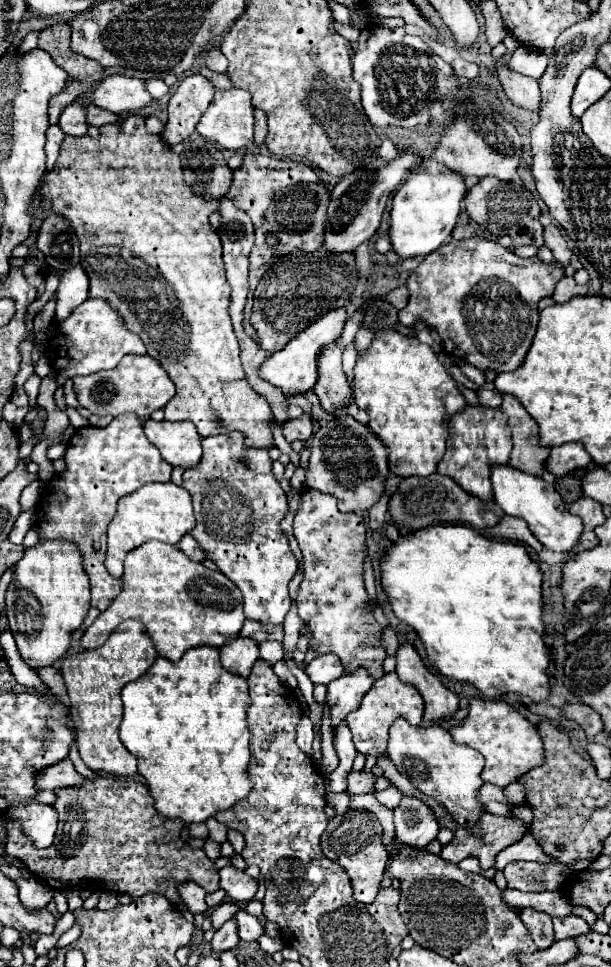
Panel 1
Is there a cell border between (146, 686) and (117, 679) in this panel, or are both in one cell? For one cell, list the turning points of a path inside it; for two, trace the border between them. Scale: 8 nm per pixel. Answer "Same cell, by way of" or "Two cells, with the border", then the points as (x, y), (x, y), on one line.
Two cells, with the border (119, 736), (123, 720), (122, 688), (128, 682), (141, 678), (146, 673), (146, 670), (154, 664), (156, 658), (159, 657)

